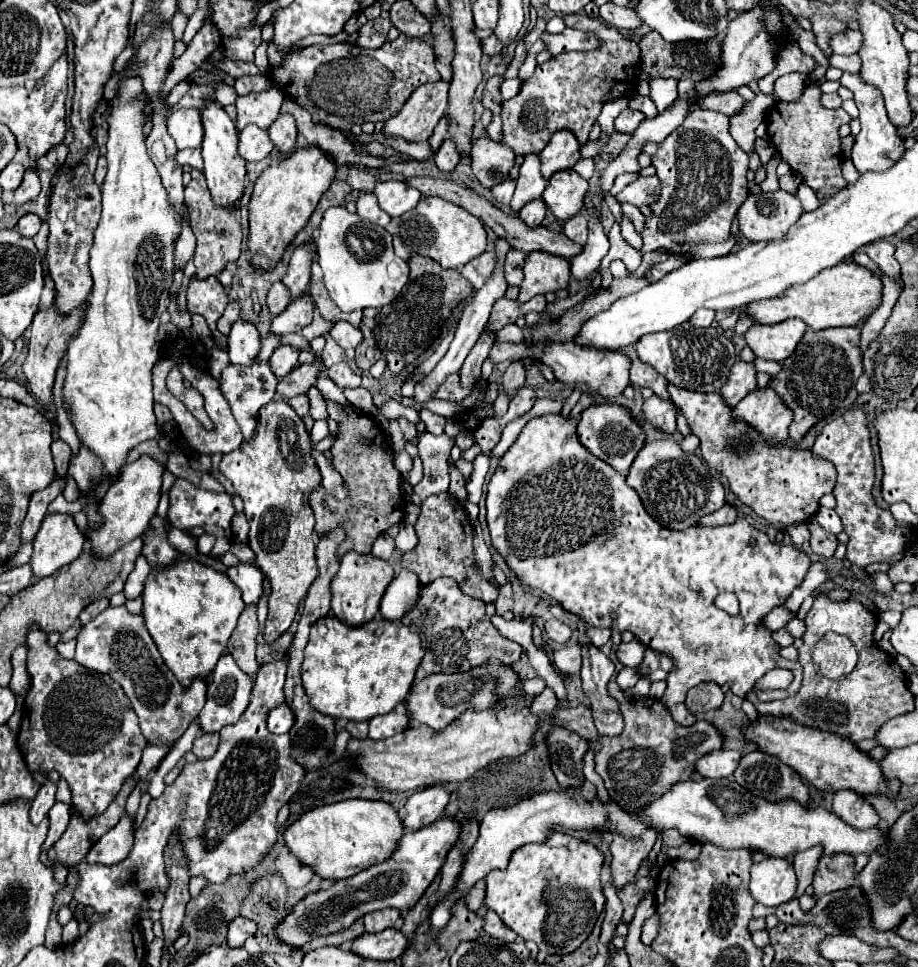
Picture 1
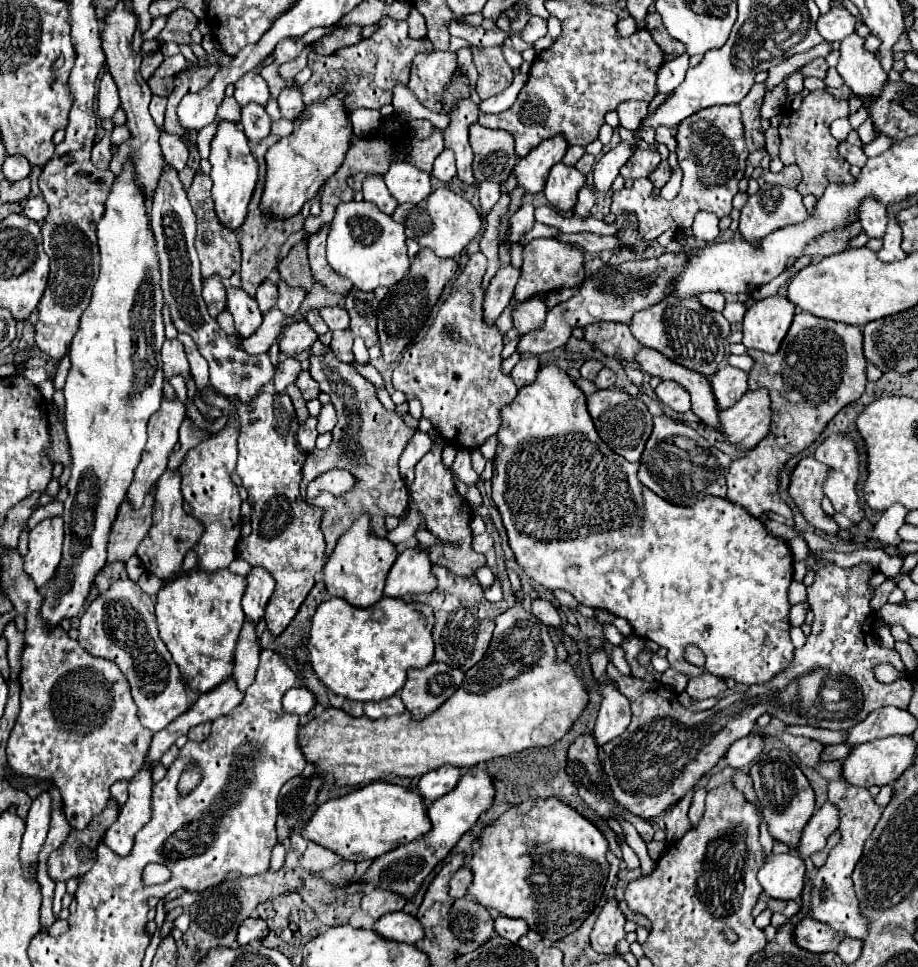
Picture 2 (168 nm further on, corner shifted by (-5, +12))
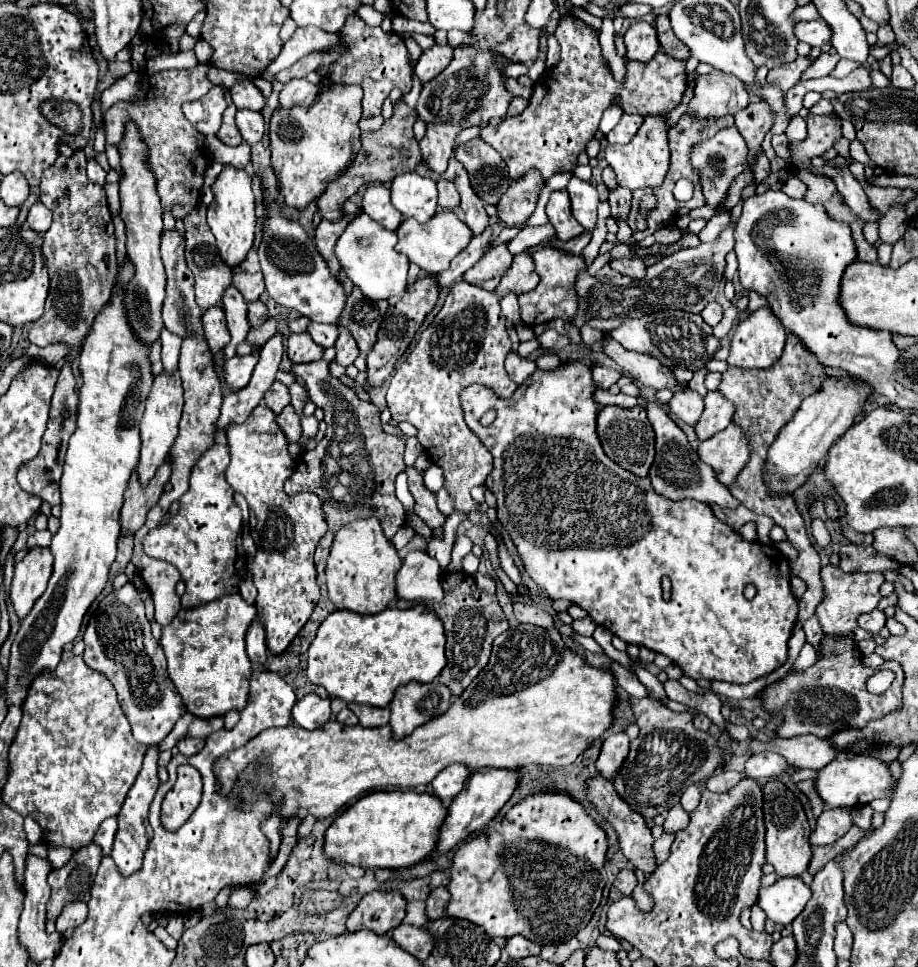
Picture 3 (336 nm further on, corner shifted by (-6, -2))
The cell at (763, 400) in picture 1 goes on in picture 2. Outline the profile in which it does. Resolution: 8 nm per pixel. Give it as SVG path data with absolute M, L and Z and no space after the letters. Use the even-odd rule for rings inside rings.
M745 392L731 408L719 412L721 434L741 450L755 448L769 430L769 396L765 392Z

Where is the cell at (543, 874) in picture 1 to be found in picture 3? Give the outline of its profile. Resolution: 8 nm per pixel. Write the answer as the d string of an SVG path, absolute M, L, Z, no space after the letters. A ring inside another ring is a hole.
M542 792L528 796L524 802L510 808L502 822L490 822L488 832L456 850L452 864L452 880L448 890L452 900L446 908L448 916L470 920L482 926L492 938L510 938L516 934L540 946L560 946L584 928L602 900L606 884L604 858L608 840L604 830L586 814L586 810L564 792Z

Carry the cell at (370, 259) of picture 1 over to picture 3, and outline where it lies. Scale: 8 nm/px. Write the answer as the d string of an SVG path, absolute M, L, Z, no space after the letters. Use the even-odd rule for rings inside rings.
M362 212L346 226L342 236L338 238L334 254L340 266L344 268L346 276L352 280L354 286L362 290L362 294L366 294L366 298L384 300L392 296L402 296L408 284L410 262L404 254L398 254L394 246L396 246L396 234L386 230L378 222L372 222L372 218Z

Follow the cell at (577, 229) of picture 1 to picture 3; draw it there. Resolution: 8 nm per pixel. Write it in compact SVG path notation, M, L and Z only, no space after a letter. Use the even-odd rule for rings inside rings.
M572 178L568 184L568 194L570 194L570 202L572 202L572 214L574 218L590 232L596 226L596 206L600 202L596 188L590 182Z

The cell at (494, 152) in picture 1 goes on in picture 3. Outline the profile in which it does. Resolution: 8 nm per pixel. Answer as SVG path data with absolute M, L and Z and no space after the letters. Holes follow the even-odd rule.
M480 138L458 146L454 150L454 156L468 170L474 192L486 204L498 204L500 196L512 184L510 176L506 174L506 162L502 162L502 156Z

